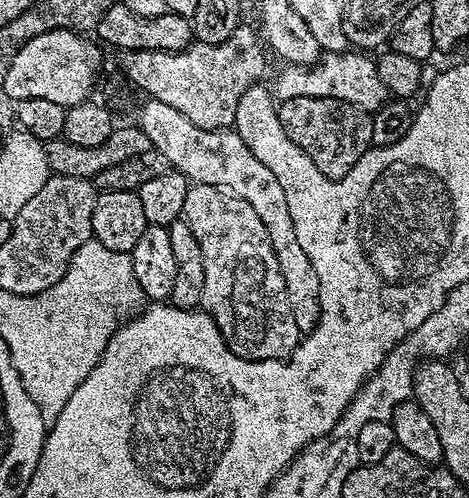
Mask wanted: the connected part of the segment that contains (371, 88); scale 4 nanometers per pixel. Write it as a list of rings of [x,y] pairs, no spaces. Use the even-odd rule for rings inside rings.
[[[364,51],[324,53],[315,65],[285,64],[283,68],[270,84],[270,92],[277,102],[299,97],[333,97],[371,115],[381,109],[390,97],[382,85],[382,79],[378,79],[375,60]]]

